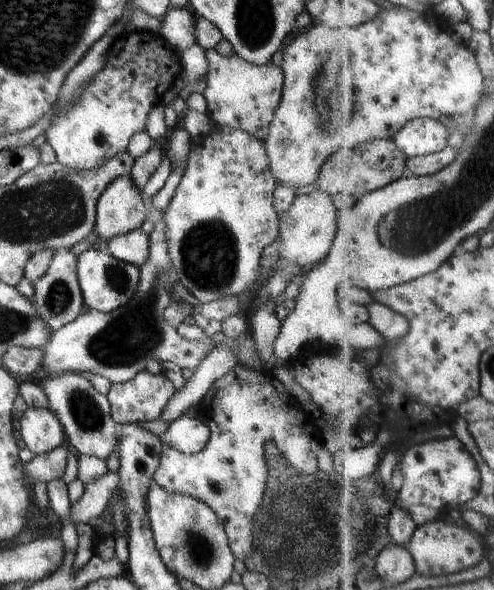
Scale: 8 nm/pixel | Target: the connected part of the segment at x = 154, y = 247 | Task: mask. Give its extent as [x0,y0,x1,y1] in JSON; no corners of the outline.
[42,220,214,384]

